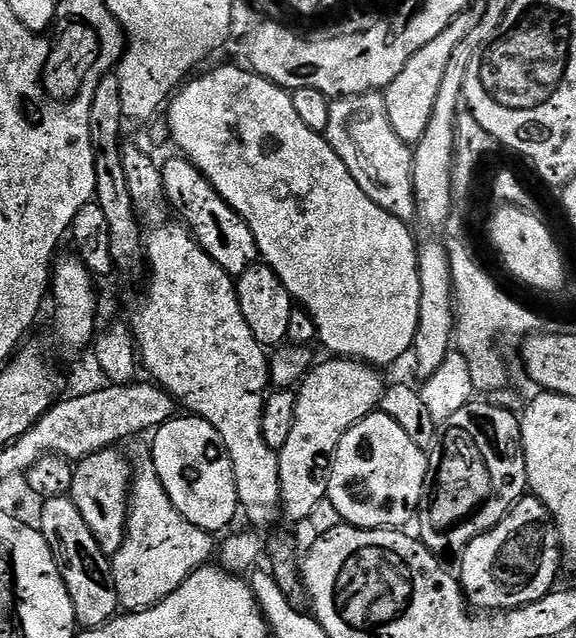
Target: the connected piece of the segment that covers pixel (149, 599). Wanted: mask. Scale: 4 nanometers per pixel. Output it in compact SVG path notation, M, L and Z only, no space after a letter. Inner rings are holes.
M146 446L138 447L130 455L134 475L131 479L130 509L126 516L126 536L120 549L112 557L114 564L114 580L118 594L118 606L123 612L142 611L145 607L154 607L164 597L168 597L176 589L180 589L183 581L198 567L205 567L211 562L210 554L215 554L215 536L211 532L192 525L172 505L164 485L156 472L153 452Z

